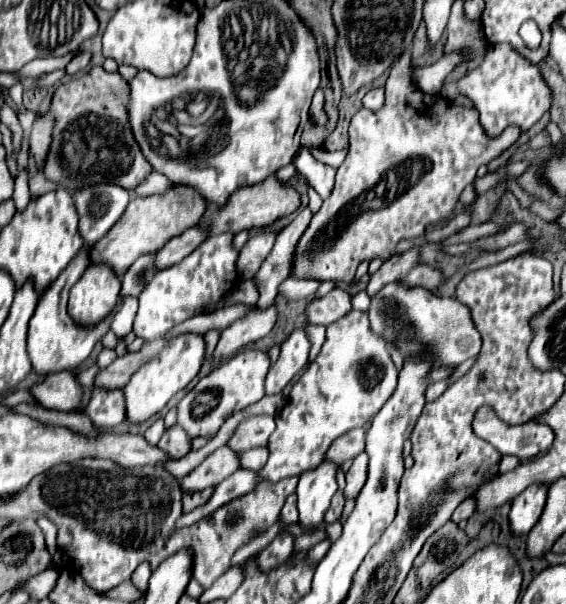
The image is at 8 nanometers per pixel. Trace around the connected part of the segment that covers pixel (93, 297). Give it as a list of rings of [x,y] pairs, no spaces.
[[[93,263],[73,285],[69,295],[69,315],[77,325],[91,327],[107,319],[117,307],[121,281],[111,267]]]

